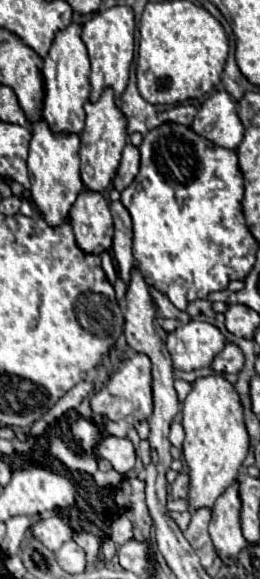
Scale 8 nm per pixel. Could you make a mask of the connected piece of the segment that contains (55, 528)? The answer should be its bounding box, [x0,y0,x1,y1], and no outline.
[30,516,72,552]

